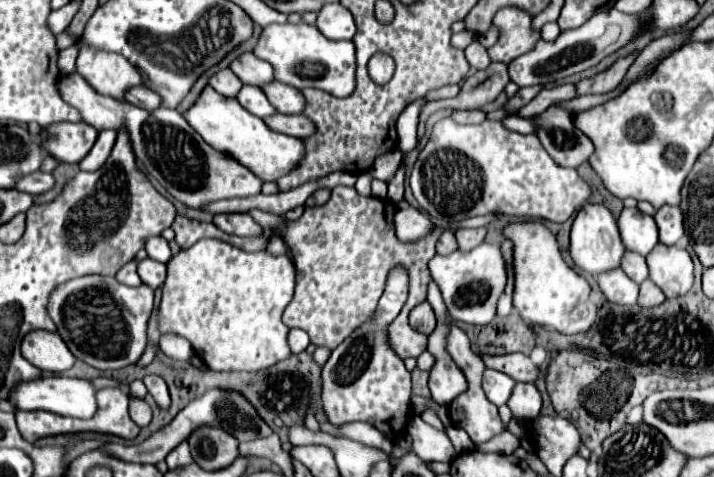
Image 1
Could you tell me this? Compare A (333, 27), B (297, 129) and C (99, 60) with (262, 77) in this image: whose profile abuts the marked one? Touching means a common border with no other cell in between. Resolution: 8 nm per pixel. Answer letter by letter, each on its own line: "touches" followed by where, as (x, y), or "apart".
A: apart
B: apart
C: apart

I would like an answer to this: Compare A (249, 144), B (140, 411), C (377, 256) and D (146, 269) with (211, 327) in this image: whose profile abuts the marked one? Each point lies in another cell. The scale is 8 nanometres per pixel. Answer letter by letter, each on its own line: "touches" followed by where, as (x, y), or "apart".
A: apart
B: apart
C: touches (224, 242)
D: touches (166, 274)

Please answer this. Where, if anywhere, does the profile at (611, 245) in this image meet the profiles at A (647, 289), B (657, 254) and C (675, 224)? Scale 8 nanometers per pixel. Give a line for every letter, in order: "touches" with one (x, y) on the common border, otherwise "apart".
A: apart
B: apart
C: apart

